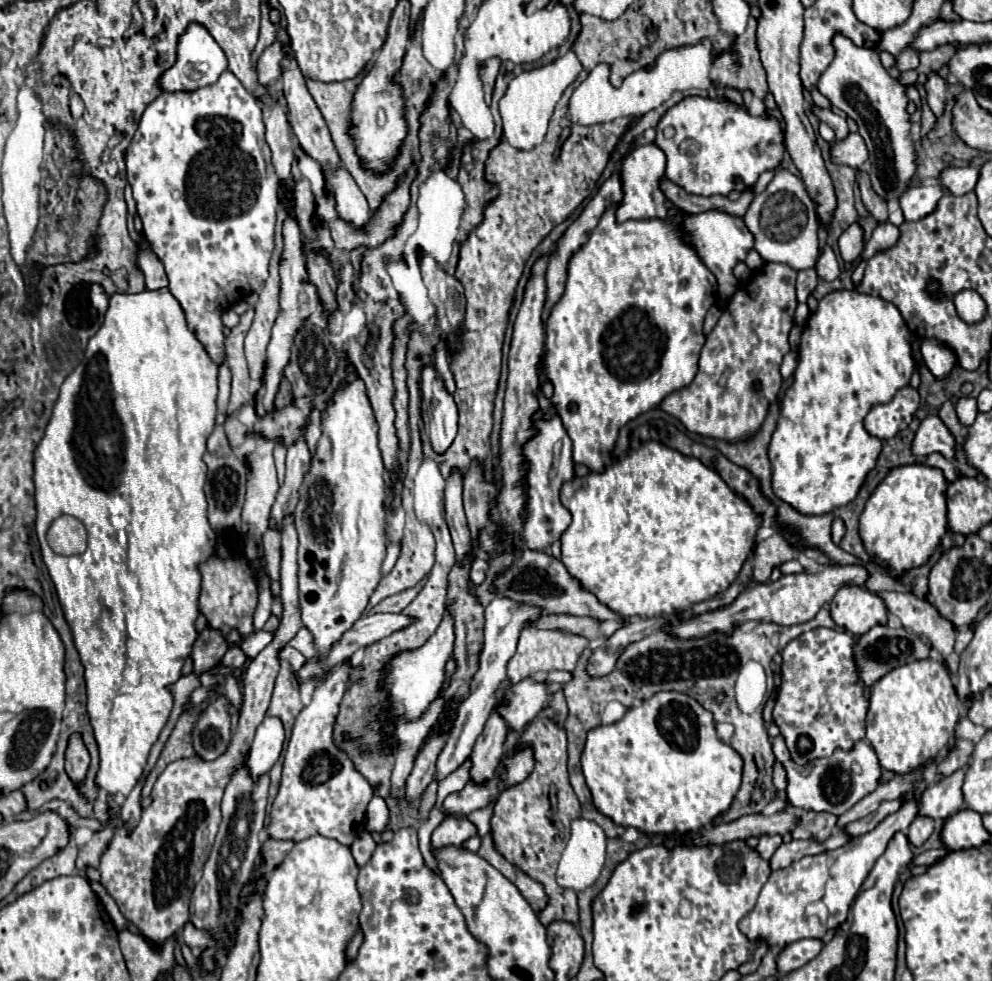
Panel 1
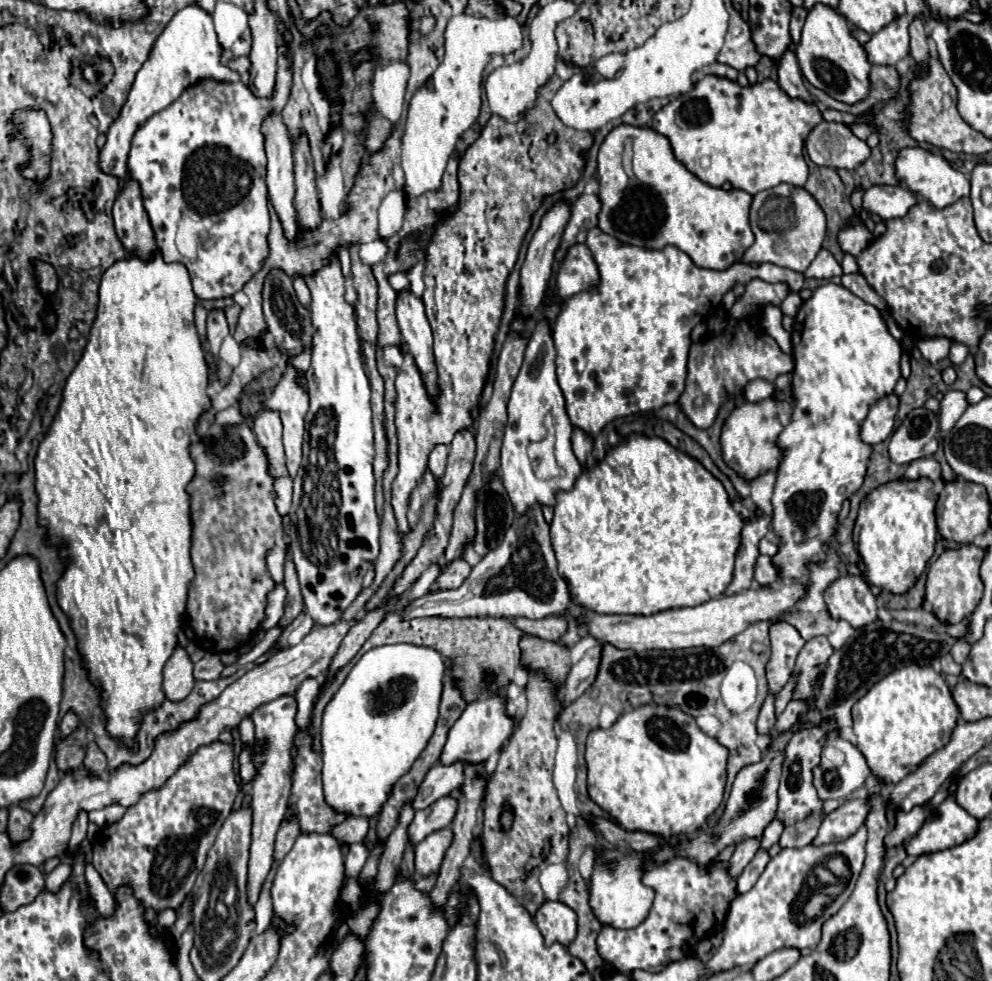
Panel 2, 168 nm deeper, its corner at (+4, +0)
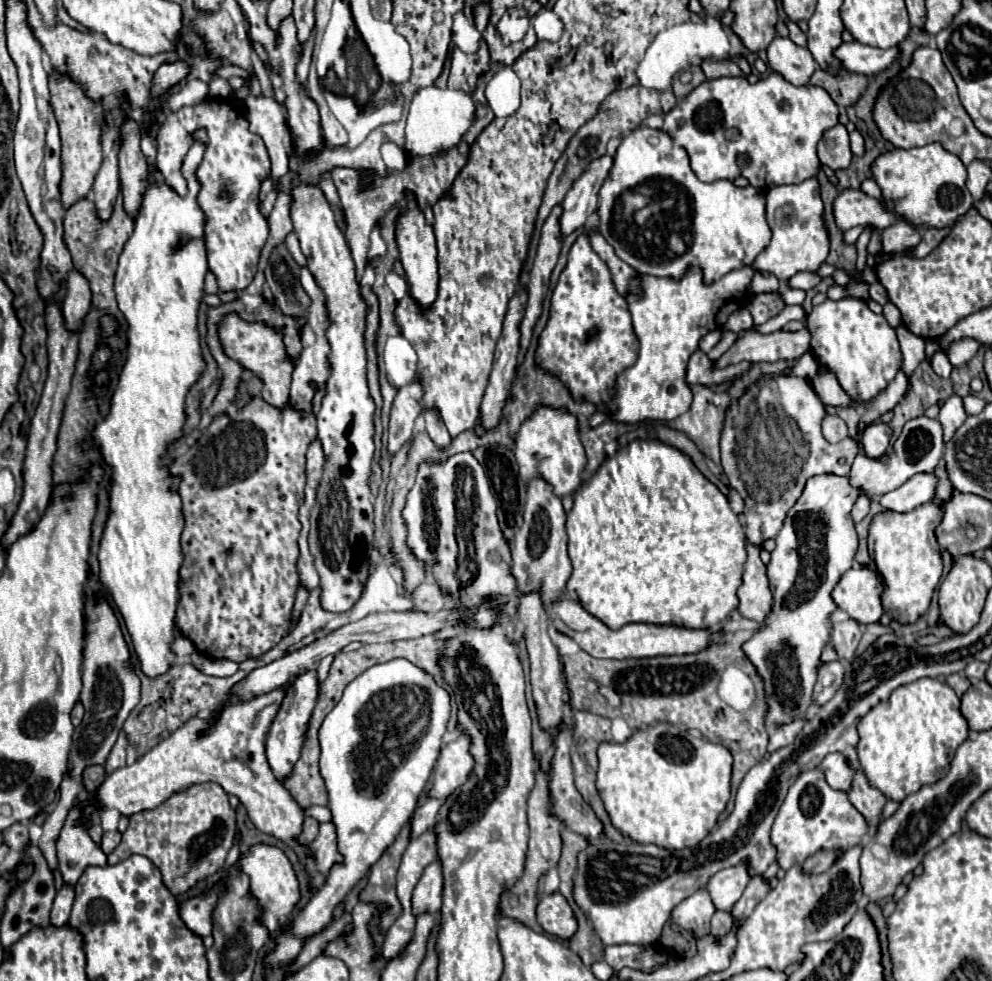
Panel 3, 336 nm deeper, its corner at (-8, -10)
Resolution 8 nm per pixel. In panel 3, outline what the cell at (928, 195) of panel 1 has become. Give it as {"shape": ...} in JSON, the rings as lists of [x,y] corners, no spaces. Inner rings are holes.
{"shape":[[[846,189],[834,201],[836,225],[846,231],[856,225],[874,225],[876,229],[886,229],[888,225],[900,221],[888,207],[884,207],[882,199],[872,199],[862,191]]]}

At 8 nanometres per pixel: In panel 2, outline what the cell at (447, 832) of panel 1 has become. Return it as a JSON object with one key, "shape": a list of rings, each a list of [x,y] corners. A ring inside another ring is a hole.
{"shape":[[[448,827],[440,829],[436,833],[430,833],[424,841],[420,841],[414,847],[416,873],[420,873],[422,877],[436,873],[450,843],[452,843],[452,831]]]}

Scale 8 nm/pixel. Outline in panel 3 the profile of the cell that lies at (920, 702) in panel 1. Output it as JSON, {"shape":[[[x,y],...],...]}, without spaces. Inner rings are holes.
{"shape":[[[918,679],[910,685],[900,685],[888,701],[878,703],[868,715],[864,715],[858,723],[860,743],[856,747],[858,761],[870,781],[876,789],[880,789],[888,799],[902,801],[908,795],[916,793],[922,785],[936,783],[948,773],[950,759],[954,757],[956,749],[968,739],[968,725],[966,719],[960,713],[960,699],[954,693],[954,689],[946,683],[940,683],[938,679]]]}

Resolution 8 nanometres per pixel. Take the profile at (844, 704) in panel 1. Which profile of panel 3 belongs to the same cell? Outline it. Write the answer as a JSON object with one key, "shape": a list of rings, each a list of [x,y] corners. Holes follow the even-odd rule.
{"shape":[[[816,767],[812,771],[804,771],[800,779],[790,787],[786,801],[780,807],[780,813],[772,825],[770,839],[778,849],[778,863],[782,869],[788,869],[796,863],[804,863],[806,857],[816,853],[818,849],[850,849],[860,843],[862,835],[868,831],[864,817],[856,811],[856,807],[848,801],[848,795],[832,789],[824,773]]]}

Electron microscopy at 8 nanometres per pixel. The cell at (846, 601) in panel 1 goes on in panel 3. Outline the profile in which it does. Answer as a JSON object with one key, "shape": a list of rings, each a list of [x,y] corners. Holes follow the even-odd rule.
{"shape":[[[868,567],[850,569],[842,575],[832,591],[838,609],[846,611],[858,623],[878,623],[884,609],[880,603],[882,581]]]}

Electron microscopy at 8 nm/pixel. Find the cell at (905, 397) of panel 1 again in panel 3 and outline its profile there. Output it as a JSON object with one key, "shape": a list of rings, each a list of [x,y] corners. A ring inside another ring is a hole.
{"shape":[[[874,423],[870,425],[864,435],[862,435],[862,451],[872,457],[872,459],[878,459],[886,453],[888,445],[890,445],[890,437],[892,437],[892,427],[888,427],[888,423]]]}

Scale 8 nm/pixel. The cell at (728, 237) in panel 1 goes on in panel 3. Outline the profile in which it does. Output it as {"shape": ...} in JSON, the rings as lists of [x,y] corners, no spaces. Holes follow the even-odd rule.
{"shape":[[[638,127],[636,131],[628,133],[622,137],[622,143],[614,155],[614,165],[612,165],[612,171],[608,173],[608,179],[604,181],[602,189],[600,189],[600,203],[598,203],[598,217],[600,217],[600,235],[614,247],[616,255],[628,263],[632,269],[636,269],[638,273],[646,273],[646,275],[658,275],[658,277],[682,277],[686,267],[688,265],[698,265],[702,267],[704,271],[704,281],[710,283],[710,281],[716,281],[720,279],[722,275],[734,271],[734,269],[740,269],[744,265],[750,265],[754,263],[756,255],[760,255],[760,251],[764,251],[764,247],[768,247],[768,239],[772,237],[770,233],[770,227],[764,219],[764,191],[762,189],[756,189],[752,185],[748,187],[736,187],[732,181],[714,181],[714,183],[704,183],[700,181],[694,171],[690,169],[690,161],[688,161],[688,153],[684,151],[684,147],[676,145],[672,141],[670,135],[666,135],[664,131],[660,129],[650,129],[650,127]]]}

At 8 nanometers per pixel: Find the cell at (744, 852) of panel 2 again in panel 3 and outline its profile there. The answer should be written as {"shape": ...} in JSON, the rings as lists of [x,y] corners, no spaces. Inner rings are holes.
{"shape":[[[738,863],[736,867],[728,867],[724,871],[718,871],[708,881],[706,889],[708,889],[716,909],[732,913],[732,907],[740,899],[740,895],[744,893],[744,887],[748,885],[748,881],[750,881],[748,863]]]}

